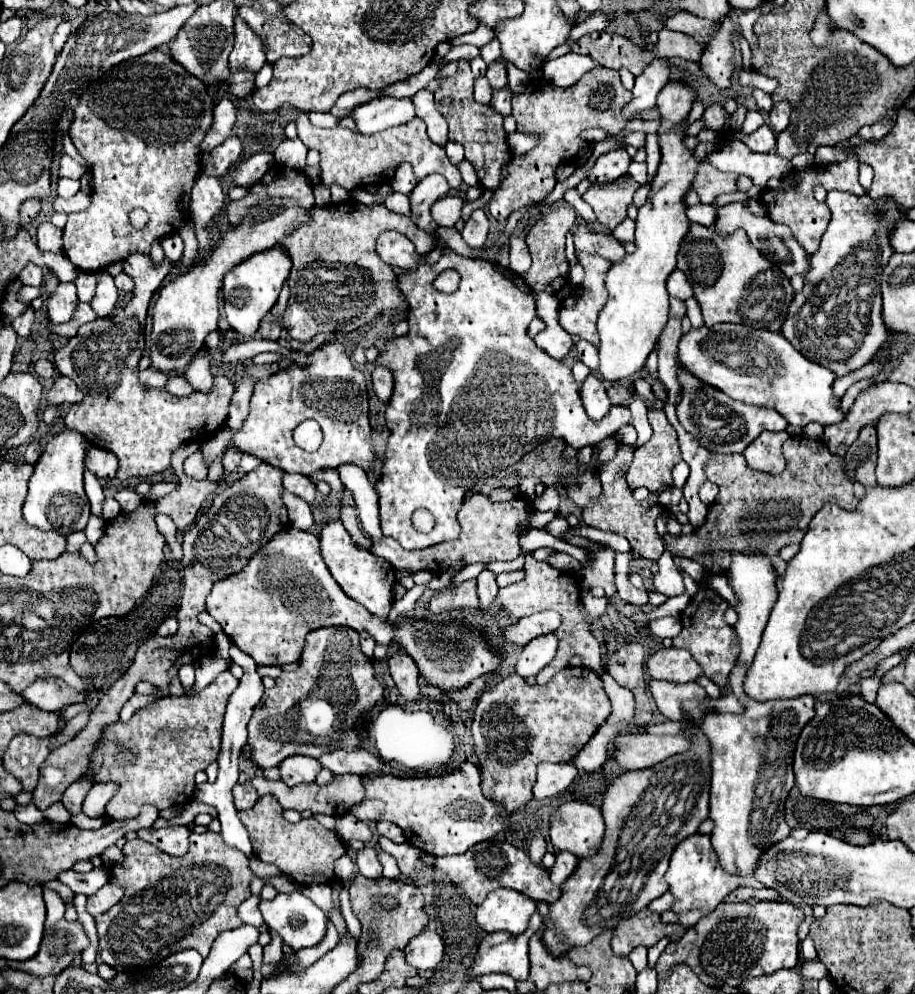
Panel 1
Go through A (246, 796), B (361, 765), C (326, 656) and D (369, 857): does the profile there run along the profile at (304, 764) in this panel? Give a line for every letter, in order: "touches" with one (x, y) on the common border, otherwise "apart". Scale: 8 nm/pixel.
A: apart
B: touches (318, 763)
C: touches (296, 754)
D: apart

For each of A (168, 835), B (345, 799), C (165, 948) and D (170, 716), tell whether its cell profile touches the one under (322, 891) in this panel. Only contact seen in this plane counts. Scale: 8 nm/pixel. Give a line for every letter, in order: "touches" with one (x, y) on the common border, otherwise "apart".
A: apart
B: apart
C: apart
D: apart

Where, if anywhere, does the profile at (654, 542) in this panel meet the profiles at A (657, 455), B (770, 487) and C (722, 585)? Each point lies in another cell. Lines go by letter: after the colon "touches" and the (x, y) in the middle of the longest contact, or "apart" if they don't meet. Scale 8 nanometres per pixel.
A: touches (627, 482)
B: touches (663, 543)
C: apart

